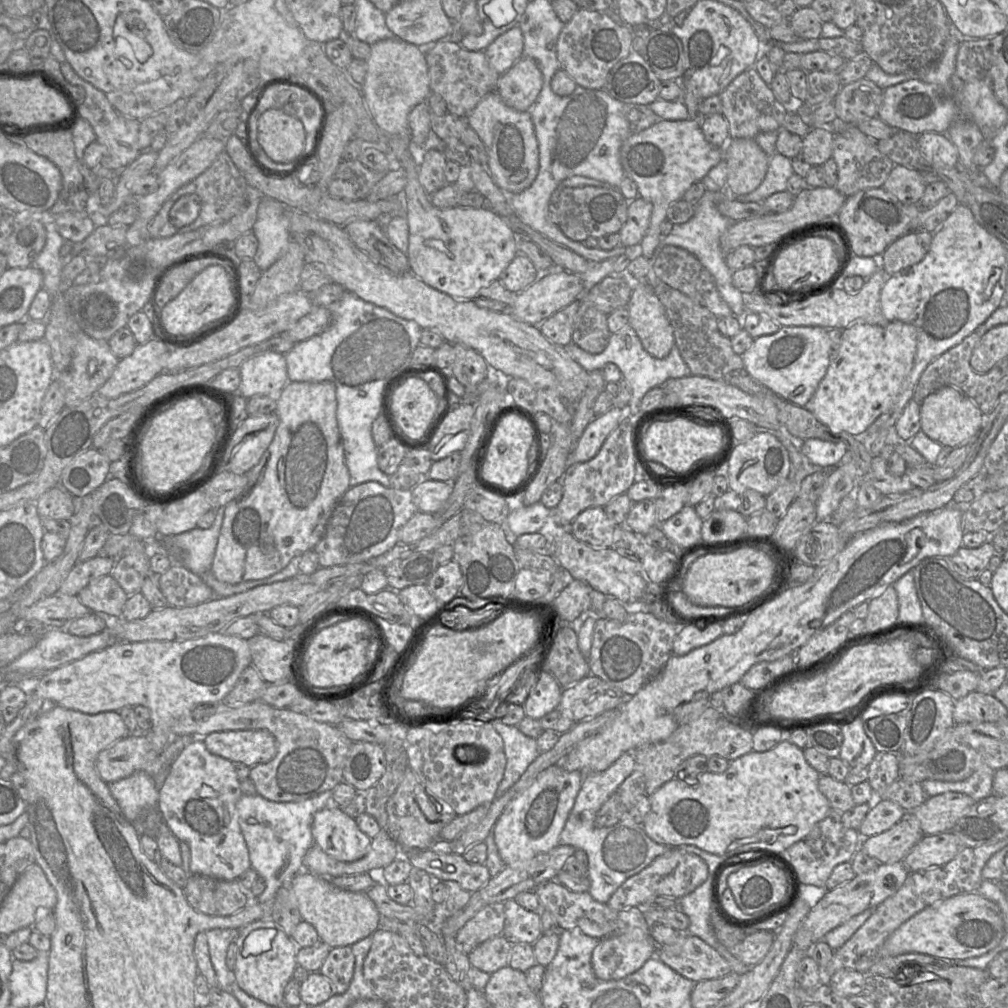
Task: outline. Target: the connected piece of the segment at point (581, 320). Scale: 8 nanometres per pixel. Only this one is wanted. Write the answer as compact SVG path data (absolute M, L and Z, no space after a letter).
M578 299L572 343L591 354L601 353L607 347L611 336L607 316L591 301Z

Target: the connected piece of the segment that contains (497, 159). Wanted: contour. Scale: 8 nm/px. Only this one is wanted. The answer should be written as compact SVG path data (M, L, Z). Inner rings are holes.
M497 91L487 94L466 117L486 147L488 171L501 190L520 193L531 186L539 172L539 147L530 112L506 105Z

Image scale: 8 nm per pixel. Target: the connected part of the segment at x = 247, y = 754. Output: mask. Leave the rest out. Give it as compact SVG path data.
M267 730L218 731L196 738L203 740L210 753L250 768L271 761L277 754L277 741Z

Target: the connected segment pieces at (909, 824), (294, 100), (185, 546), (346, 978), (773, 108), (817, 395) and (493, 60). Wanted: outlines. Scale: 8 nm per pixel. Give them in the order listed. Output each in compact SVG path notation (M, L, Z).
M907 813L890 829L868 838L861 838L859 849L883 864L902 862L923 836L919 820Z
M278 84L266 90L256 110L251 116L251 148L259 160L271 168L285 169L290 163L278 163L271 160L258 143L257 125L260 116L268 109L281 109L286 114L299 119L305 130L305 153L310 152L313 137L318 126L321 110L318 102L308 92L289 85Z
M220 507L214 510L216 511L216 514L215 514L216 517L210 528L208 529L194 528L180 534L176 534L168 537L160 537L160 548L157 548L154 551L165 551L166 554L172 560L172 564L173 563L182 564L191 572L200 576L203 582L214 591L214 595L217 597L228 597L231 595L246 592L248 590L251 590L261 585L267 585L278 581L291 579L296 577L300 573L299 563L301 562L301 555L297 555L294 558L292 558L292 560L288 563L288 565L284 569L282 569L280 572L268 578L259 579L259 580L249 580L238 584L228 584L228 583L223 583L218 581L214 577L210 569L214 558L221 526L224 519L225 507Z
M351 946L331 948L320 973L332 984L332 995L343 994L350 986L354 973L355 957Z
M754 67L740 73L719 96L722 114L729 126L729 139L755 138L761 132L779 131L788 112L788 106L777 100L770 85L764 82Z
M902 321L885 326L856 322L842 330L840 348L805 406L834 432L861 435L895 401L910 374L917 350L916 328Z
M515 26L498 36L484 52L490 65L502 75L523 56L523 49L523 33Z

